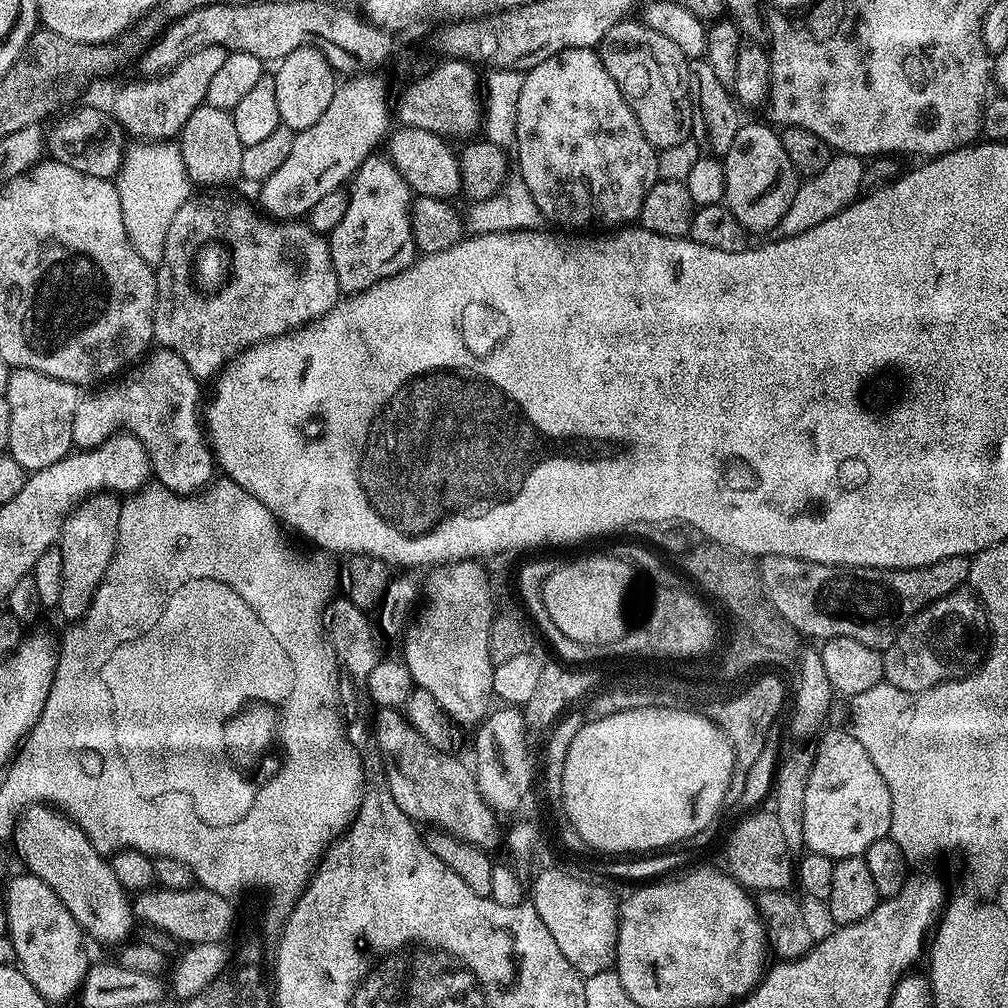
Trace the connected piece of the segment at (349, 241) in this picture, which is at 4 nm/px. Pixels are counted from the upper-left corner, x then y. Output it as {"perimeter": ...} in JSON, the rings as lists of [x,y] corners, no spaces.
{"perimeter":[[[371,154],[350,181],[346,214],[327,237],[334,274],[338,274],[341,293],[361,292],[402,270],[418,258],[412,233],[414,193],[387,155]]]}

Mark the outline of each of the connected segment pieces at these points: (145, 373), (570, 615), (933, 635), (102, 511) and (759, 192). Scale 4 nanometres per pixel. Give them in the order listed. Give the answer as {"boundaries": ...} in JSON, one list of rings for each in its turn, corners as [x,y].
{"boundaries":[[[[157,347],[149,351],[136,365],[122,375],[103,383],[100,387],[85,393],[75,407],[71,431],[73,445],[81,451],[91,451],[111,436],[121,432],[138,438],[148,455],[148,463],[154,469],[155,483],[166,486],[166,490],[179,496],[194,496],[208,487],[214,479],[214,457],[202,427],[202,400],[200,404],[201,381],[186,366],[186,362],[169,348]]],[[[592,556],[589,560],[576,560],[573,564],[564,564],[560,569],[549,571],[548,575],[543,577],[542,587],[544,590],[544,605],[546,610],[550,614],[550,618],[554,618],[554,626],[558,626],[558,630],[562,630],[562,634],[566,634],[574,642],[579,644],[587,644],[589,646],[608,646],[615,645],[616,641],[625,639],[626,627],[624,628],[624,599],[628,596],[628,587],[632,584],[632,574],[634,574],[634,568],[628,560],[623,558],[615,558],[611,560],[608,556]]],[[[971,591],[951,592],[933,604],[925,604],[922,611],[901,630],[898,638],[894,638],[891,646],[883,649],[884,680],[898,686],[903,692],[921,692],[951,680],[965,680],[983,664],[989,647],[990,629],[984,605]]],[[[92,494],[81,500],[67,516],[60,528],[58,547],[62,554],[62,594],[58,605],[58,612],[65,616],[65,621],[75,622],[86,614],[106,570],[110,566],[112,551],[116,549],[116,535],[118,534],[118,518],[120,517],[121,501],[112,494]]],[[[741,123],[730,150],[722,157],[726,174],[726,190],[723,203],[742,222],[749,234],[767,234],[782,221],[798,187],[798,173],[790,154],[780,141],[780,132],[775,127],[767,128],[764,124]]]]}

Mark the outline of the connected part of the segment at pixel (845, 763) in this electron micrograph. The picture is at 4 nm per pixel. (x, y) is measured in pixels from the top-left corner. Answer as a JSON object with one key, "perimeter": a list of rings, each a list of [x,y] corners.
{"perimeter":[[[828,730],[819,740],[820,745],[814,748],[813,769],[806,782],[805,849],[835,861],[863,856],[874,841],[883,840],[891,833],[890,790],[886,790],[882,774],[878,774],[874,762],[870,762],[870,754],[866,754],[862,742],[858,742],[851,731]]]}

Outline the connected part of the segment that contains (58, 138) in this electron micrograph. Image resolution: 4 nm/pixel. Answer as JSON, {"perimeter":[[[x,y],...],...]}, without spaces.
{"perimeter":[[[73,107],[69,116],[61,115],[49,132],[46,132],[46,152],[49,157],[73,170],[82,170],[94,178],[112,180],[120,170],[126,151],[126,133],[115,116],[100,108]]]}

